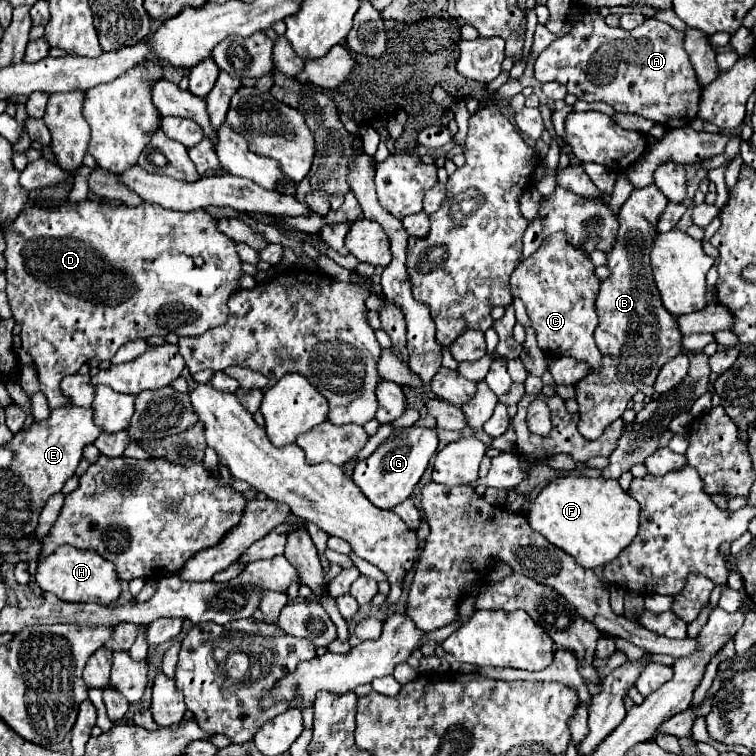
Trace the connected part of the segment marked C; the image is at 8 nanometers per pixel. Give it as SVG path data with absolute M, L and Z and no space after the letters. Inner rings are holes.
M549 237L549 241L543 241L543 245L529 259L519 263L511 275L511 291L515 297L523 299L543 353L569 355L587 361L591 369L601 365L601 353L593 341L599 285L601 281L595 277L595 267L589 257L569 247L565 237Z

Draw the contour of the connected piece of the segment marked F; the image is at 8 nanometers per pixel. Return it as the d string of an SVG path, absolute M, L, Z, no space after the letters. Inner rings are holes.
M563 477L549 483L533 501L529 525L551 545L563 549L581 567L595 569L611 563L629 547L639 531L639 503L615 479Z

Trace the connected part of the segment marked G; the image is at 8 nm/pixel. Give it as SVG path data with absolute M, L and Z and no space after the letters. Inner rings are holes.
M409 427L407 431L399 433L393 441L381 443L375 453L355 465L353 471L353 481L355 485L363 491L363 495L379 509L393 509L401 501L411 497L413 487L419 483L421 475L425 473L429 459L437 451L437 431L435 429L425 429L425 427Z

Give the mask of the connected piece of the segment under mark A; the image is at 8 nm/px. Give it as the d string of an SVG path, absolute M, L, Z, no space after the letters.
M577 7L577 9L585 13L583 21L573 23L573 31L571 31L569 35L565 35L565 37L561 37L561 39L553 41L553 43L537 57L537 63L535 63L535 79L537 79L537 81L541 81L541 83L557 81L557 83L565 85L567 91L573 93L575 97L579 97L581 101L589 101L589 103L591 103L591 101L605 101L605 103L609 103L617 113L639 115L639 117L643 117L643 119L651 119L651 121L663 125L663 127L669 127L669 129L691 125L691 123L697 119L697 107L699 107L699 99L701 99L701 85L699 85L699 81L697 81L697 77L695 77L695 73L693 73L693 67L691 67L691 63L689 63L689 55L687 55L687 51L683 49L683 37L685 37L683 33L675 31L671 25L667 25L667 23L663 23L663 21L659 21L659 19L645 19L645 23L643 23L641 27L633 29L633 31L625 31L625 29L621 29L621 27L615 27L615 29L613 29L613 27L607 27L607 25L605 25L605 19L599 15L597 9L581 9L581 7Z

